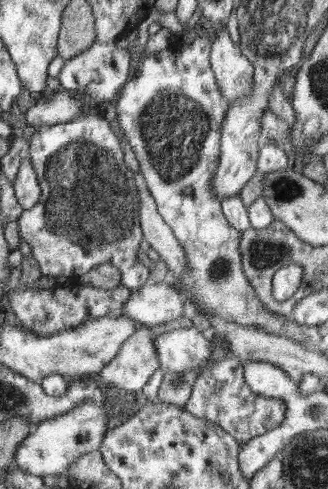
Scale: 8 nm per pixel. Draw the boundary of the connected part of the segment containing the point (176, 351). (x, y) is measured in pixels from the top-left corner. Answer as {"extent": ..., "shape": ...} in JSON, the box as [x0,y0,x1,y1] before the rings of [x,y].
{"extent":[155,328,215,374],"shape":[[[193,328],[173,329],[155,338],[160,368],[178,374],[196,371],[211,357],[215,346],[208,333]]]}

